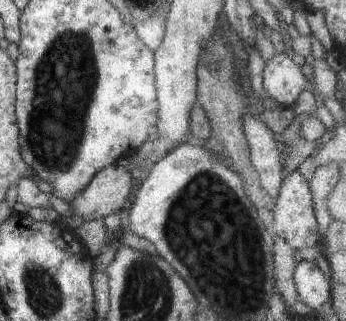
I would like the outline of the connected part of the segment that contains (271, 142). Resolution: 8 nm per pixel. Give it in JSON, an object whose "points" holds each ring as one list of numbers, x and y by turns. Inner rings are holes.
{"points":[[249,110,244,115,242,127,248,142,252,167,260,178,262,189,275,200,283,178,281,145,260,118,252,118]]}

